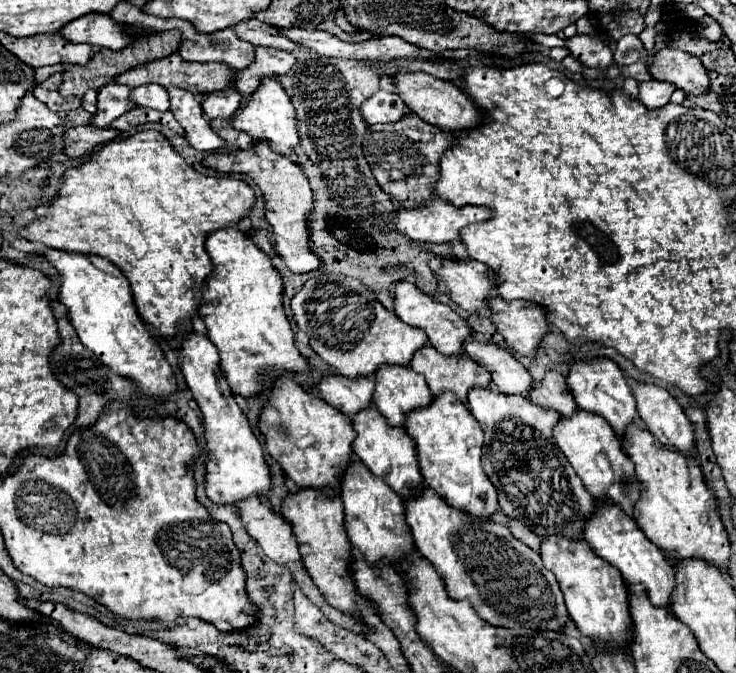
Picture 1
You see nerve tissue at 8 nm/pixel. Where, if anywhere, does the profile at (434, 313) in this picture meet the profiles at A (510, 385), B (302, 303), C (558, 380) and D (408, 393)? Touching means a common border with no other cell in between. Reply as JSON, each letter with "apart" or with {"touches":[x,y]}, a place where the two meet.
{"A":{"touches":[462,344]},"B":{"touches":[412,326]},"C":"apart","D":"apart"}

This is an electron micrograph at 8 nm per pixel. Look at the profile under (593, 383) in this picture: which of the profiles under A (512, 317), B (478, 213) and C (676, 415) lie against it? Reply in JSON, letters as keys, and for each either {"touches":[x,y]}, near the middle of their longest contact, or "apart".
{"A":"apart","B":"apart","C":{"touches":[635,403]}}

